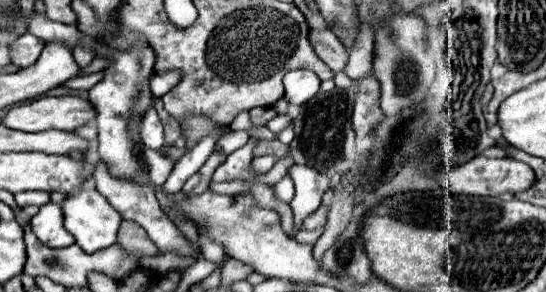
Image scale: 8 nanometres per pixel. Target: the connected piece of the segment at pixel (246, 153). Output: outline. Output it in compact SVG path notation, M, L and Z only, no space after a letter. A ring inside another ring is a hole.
M250 138L242 148L234 150L224 164L216 168L210 182L226 182L226 180L254 180L256 174L250 174L250 162L252 162L252 150L256 146L256 138Z

